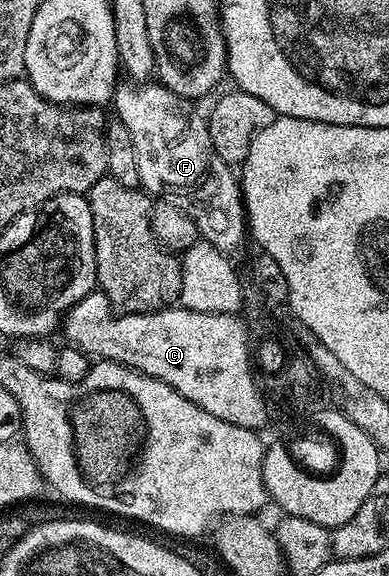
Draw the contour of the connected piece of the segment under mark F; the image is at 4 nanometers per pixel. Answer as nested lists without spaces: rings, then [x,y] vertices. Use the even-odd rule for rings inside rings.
[[[131,80],[123,81],[116,87],[116,91],[113,94],[112,108],[115,108],[117,119],[126,125],[126,128],[130,131],[130,138],[134,145],[134,156],[138,156],[138,180],[140,186],[153,199],[163,200],[165,203],[172,205],[174,208],[181,210],[186,216],[193,221],[197,228],[199,237],[203,241],[214,244],[214,248],[218,248],[218,252],[225,256],[233,256],[244,246],[244,238],[246,242],[246,215],[244,212],[244,195],[242,193],[241,183],[232,175],[233,167],[226,162],[213,148],[212,140],[210,138],[209,126],[205,115],[201,114],[193,107],[195,106],[189,99],[181,97],[179,94],[174,93],[171,87],[156,82],[147,83],[135,83]]]

